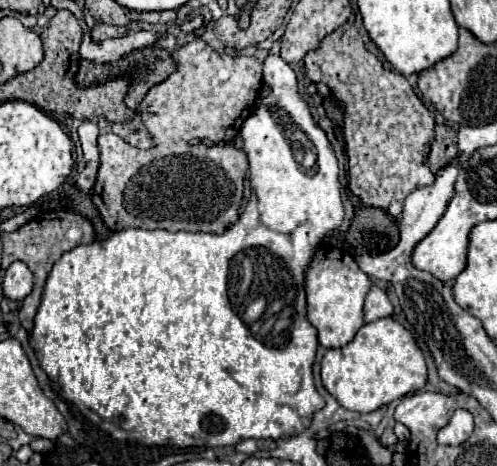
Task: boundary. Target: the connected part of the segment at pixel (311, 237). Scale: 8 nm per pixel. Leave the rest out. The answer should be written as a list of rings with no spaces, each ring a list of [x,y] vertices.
[[[270,54],[264,60],[264,82],[270,84],[272,92],[268,98],[258,102],[256,112],[244,120],[240,130],[240,136],[244,140],[244,152],[250,162],[252,196],[236,224],[232,224],[222,234],[206,234],[206,232],[192,234],[192,232],[140,230],[140,228],[114,232],[110,238],[102,242],[76,246],[70,252],[64,252],[46,280],[42,304],[34,318],[30,344],[36,350],[38,362],[48,374],[48,378],[60,384],[60,394],[66,400],[70,400],[88,420],[98,424],[104,432],[108,432],[114,440],[134,440],[148,446],[178,446],[178,448],[234,446],[248,438],[286,440],[310,428],[314,412],[322,410],[326,404],[324,398],[318,394],[312,378],[312,364],[318,348],[318,332],[306,318],[304,280],[306,270],[322,238],[328,232],[336,230],[344,220],[344,208],[340,200],[339,165],[328,144],[326,132],[312,122],[308,104],[298,94],[294,70],[280,56]]]

